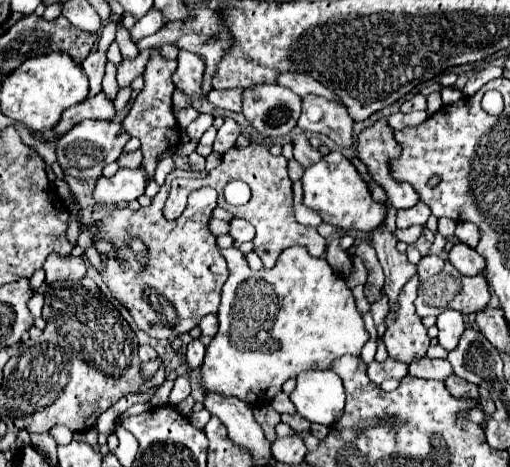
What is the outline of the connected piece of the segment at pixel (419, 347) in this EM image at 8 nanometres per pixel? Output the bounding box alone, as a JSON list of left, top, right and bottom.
[384,275,430,363]

